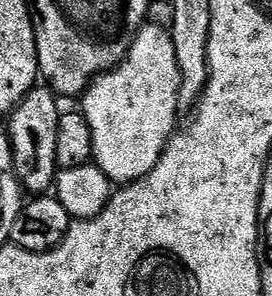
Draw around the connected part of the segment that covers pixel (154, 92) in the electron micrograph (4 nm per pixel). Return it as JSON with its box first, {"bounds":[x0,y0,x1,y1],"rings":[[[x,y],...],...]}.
{"bounds":[80,25,180,184],"rings":[[[143,25],[138,31],[134,43],[126,54],[126,59],[113,70],[98,75],[80,98],[81,113],[85,114],[88,120],[88,128],[92,128],[93,161],[114,184],[138,182],[144,176],[148,176],[148,172],[156,168],[160,156],[166,151],[166,146],[174,137],[176,127],[179,125],[177,122],[180,117],[178,109],[180,68],[176,64],[176,48],[165,25],[150,25]]]}

